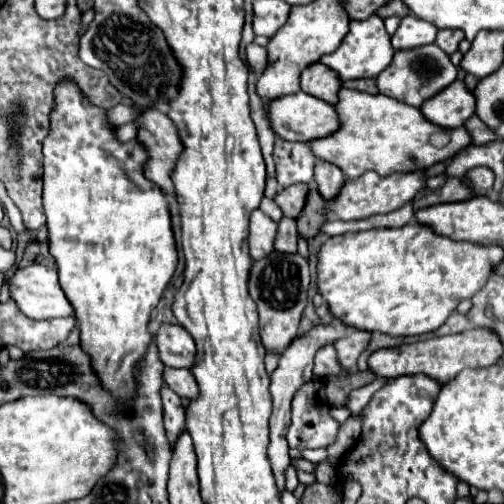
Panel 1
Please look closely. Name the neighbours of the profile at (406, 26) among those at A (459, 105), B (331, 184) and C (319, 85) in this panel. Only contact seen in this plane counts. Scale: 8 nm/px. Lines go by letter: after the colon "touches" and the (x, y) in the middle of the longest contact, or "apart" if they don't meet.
A: apart
B: apart
C: apart

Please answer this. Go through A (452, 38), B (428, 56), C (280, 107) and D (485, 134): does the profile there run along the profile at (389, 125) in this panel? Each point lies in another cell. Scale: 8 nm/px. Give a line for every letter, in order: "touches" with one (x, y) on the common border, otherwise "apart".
A: apart
B: touches (398, 99)
C: touches (335, 131)
D: touches (469, 134)

